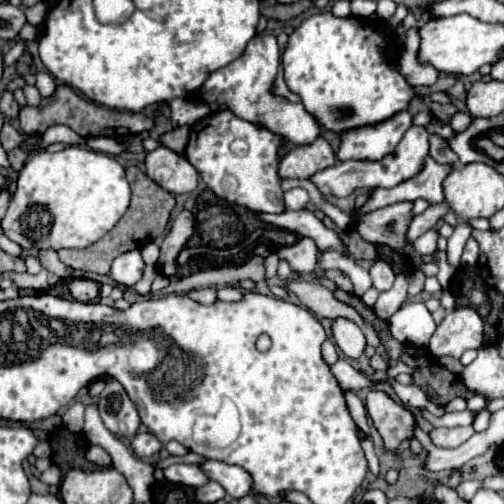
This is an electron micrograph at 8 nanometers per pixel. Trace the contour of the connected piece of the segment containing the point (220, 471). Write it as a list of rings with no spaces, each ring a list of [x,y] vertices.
[[[206,459],[200,463],[200,469],[208,475],[208,479],[218,481],[226,489],[226,493],[234,499],[240,499],[250,493],[250,475],[242,467]]]

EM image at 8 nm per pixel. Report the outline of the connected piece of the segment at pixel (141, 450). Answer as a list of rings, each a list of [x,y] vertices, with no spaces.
[[[136,433],[132,437],[132,451],[140,459],[152,459],[162,449],[162,443],[152,433]]]

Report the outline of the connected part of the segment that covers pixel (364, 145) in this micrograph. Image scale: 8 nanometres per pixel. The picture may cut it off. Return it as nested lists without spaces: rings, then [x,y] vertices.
[[[400,111],[382,123],[346,129],[340,133],[340,147],[336,157],[338,161],[380,161],[394,151],[410,127],[410,113]]]

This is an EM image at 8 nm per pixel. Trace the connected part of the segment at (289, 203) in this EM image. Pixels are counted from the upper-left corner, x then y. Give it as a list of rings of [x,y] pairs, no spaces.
[[[294,187],[284,193],[284,207],[286,209],[304,209],[304,205],[310,201],[308,191],[302,187]]]

